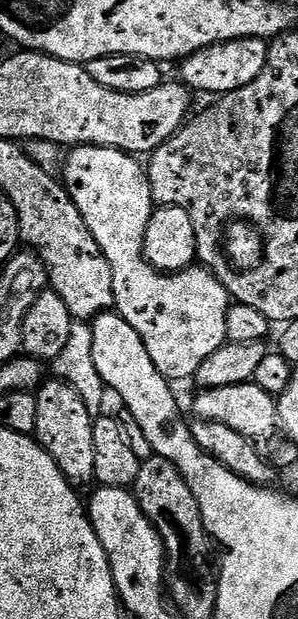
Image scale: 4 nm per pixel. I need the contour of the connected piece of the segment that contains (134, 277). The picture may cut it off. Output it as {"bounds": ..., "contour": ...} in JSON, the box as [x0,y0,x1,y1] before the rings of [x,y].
{"bounds":[61,144,233,382],"contour":[[[80,144],[72,147],[71,152],[66,153],[65,159],[61,164],[61,183],[67,189],[67,193],[71,196],[71,201],[77,206],[77,210],[83,219],[83,225],[89,230],[89,234],[97,242],[97,246],[101,250],[101,254],[107,259],[107,264],[111,268],[111,278],[113,280],[113,294],[115,302],[114,311],[119,313],[119,317],[125,322],[129,322],[129,326],[133,326],[133,330],[137,332],[141,338],[141,342],[145,346],[145,350],[149,350],[149,358],[153,358],[153,366],[161,373],[168,382],[175,380],[188,380],[194,377],[195,371],[201,366],[201,362],[205,358],[209,358],[209,354],[213,354],[213,350],[217,350],[227,340],[227,309],[231,307],[233,301],[227,295],[227,287],[218,280],[214,272],[208,272],[202,266],[192,266],[186,268],[183,272],[157,272],[151,264],[143,257],[143,239],[145,238],[145,230],[149,226],[149,218],[153,211],[153,201],[151,199],[151,187],[147,185],[147,177],[141,164],[138,164],[134,155],[126,152],[119,152],[115,148],[102,148],[101,146],[93,146],[92,144]]]}

